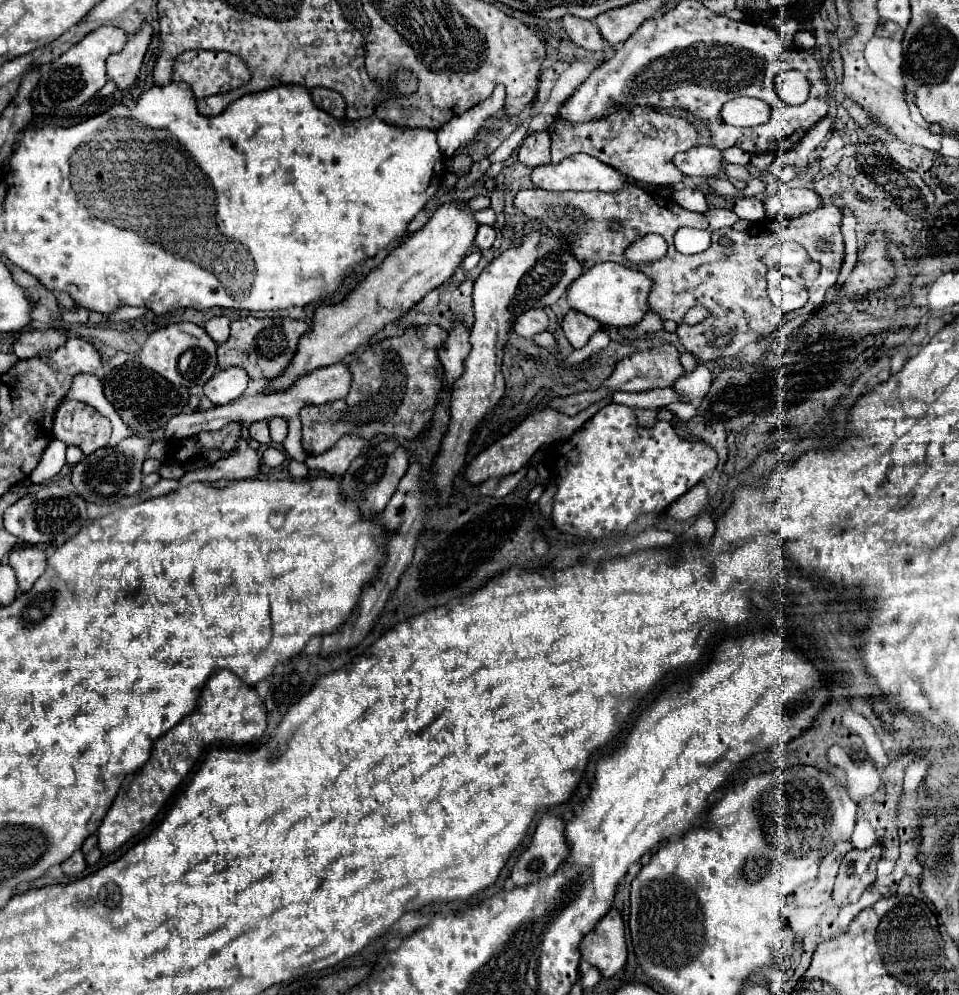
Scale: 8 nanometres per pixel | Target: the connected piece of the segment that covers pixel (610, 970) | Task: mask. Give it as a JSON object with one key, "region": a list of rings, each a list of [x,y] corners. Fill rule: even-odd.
{"region":[[[610,909],[596,925],[596,929],[582,939],[580,955],[592,967],[596,967],[602,977],[612,977],[624,967],[626,963],[624,923],[616,909]]]}

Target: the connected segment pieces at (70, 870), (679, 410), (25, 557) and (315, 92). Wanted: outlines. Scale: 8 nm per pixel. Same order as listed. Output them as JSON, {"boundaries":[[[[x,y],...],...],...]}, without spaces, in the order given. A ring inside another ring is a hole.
{"boundaries":[[[[76,851],[68,861],[62,863],[62,871],[66,875],[74,875],[74,873],[80,873],[86,869],[86,861],[84,861],[84,853],[82,851]]],[[[672,403],[666,409],[672,411],[672,413],[676,413],[678,419],[692,419],[698,413],[698,409],[696,409],[694,403]]],[[[16,547],[8,557],[10,567],[18,577],[22,593],[30,591],[36,579],[46,571],[46,553],[36,547]]],[[[314,87],[310,91],[314,103],[324,109],[326,113],[330,113],[332,117],[336,119],[342,119],[344,117],[344,111],[346,111],[346,103],[344,103],[344,97],[332,89],[324,89],[324,87]]]]}

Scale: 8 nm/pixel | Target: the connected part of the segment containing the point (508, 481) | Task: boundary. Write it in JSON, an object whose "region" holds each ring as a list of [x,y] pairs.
{"region":[[[525,465],[522,469],[520,469],[516,473],[504,477],[501,480],[498,488],[496,489],[494,495],[497,498],[501,498],[514,491],[514,489],[517,487],[520,481],[525,478],[527,471],[528,465]]]}

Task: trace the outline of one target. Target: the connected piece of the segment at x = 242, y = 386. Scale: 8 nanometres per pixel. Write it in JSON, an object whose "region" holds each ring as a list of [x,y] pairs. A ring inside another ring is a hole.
{"region":[[[242,367],[218,369],[218,373],[204,385],[204,395],[214,405],[226,405],[234,399],[240,399],[248,385],[248,373]]]}

